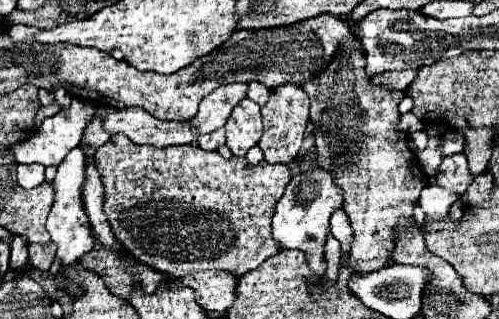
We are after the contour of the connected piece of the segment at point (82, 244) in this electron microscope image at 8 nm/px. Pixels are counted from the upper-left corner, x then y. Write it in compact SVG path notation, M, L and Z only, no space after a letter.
M75 147L73 151L69 151L69 155L57 167L57 177L53 181L55 203L47 217L47 231L51 235L51 241L57 245L57 257L63 261L65 267L75 263L81 255L85 255L93 249L91 225L89 225L83 201L81 201L81 187L83 187L83 179L85 179L83 175L85 175L85 155L83 155L81 147Z

